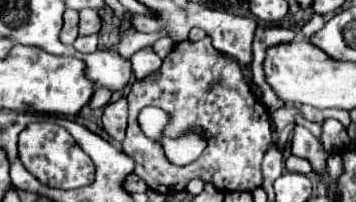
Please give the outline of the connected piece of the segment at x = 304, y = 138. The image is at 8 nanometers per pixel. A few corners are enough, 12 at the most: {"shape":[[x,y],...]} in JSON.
{"shape":[[296,124],[292,154],[308,158],[326,180],[326,150]]}

